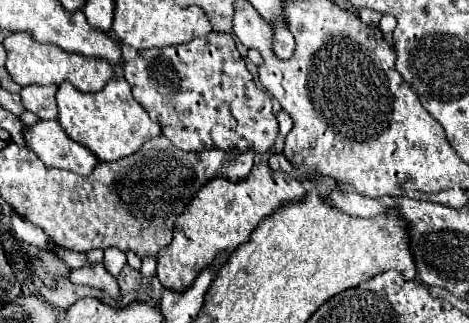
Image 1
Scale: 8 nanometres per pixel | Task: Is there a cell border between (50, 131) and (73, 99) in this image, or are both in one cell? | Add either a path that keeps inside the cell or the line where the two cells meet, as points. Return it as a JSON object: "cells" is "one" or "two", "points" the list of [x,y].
{"cells":"two","points":[[58,120],[60,126],[63,126],[64,132],[67,132],[67,135],[73,141],[90,149],[102,162]]}

